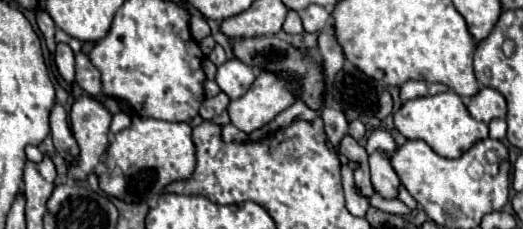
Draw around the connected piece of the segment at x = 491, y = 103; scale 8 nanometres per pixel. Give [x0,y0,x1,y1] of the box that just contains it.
[468,88,506,122]

